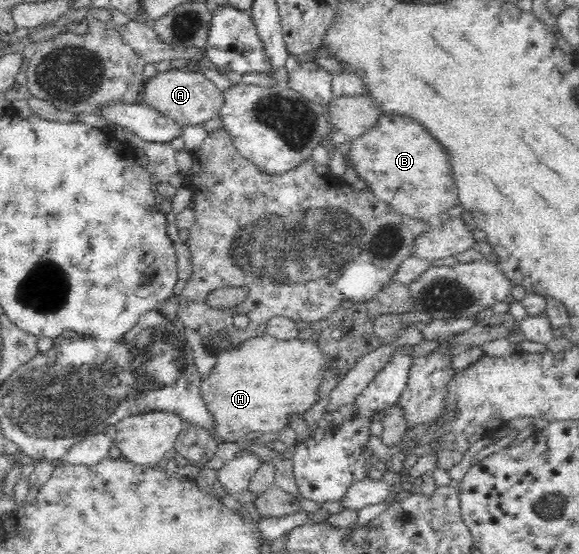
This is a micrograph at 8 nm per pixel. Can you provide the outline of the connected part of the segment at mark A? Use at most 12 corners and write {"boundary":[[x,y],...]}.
{"boundary":[[199,71],[147,78],[144,105],[183,125],[219,117],[225,96]]}

